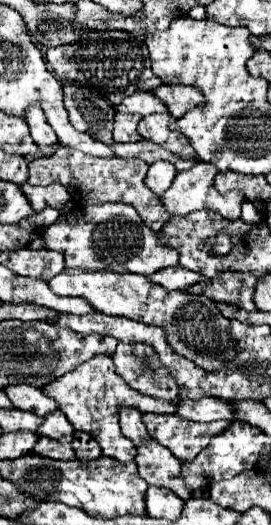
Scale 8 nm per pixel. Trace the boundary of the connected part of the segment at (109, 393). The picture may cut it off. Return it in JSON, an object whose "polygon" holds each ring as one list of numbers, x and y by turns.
{"polygon":[[108,355,92,357,90,361,78,365,74,371,66,373,64,377,46,385,42,391,48,397,56,399,56,403,60,405,60,411,74,425,74,429,90,433,90,437,94,437,100,443,104,457,110,457,110,459,116,459,122,463,134,461,136,445,122,435,120,425,118,425,118,409,136,407,144,413,146,411,150,411,150,413,174,413,174,409,178,409,178,401,158,401,158,399,150,399,150,397,130,389,130,385,126,385,126,381,122,381,122,377,116,375,114,363]]}

